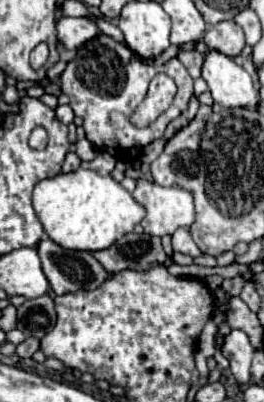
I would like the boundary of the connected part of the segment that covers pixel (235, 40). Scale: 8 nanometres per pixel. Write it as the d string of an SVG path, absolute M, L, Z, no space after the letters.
M221 21L207 29L205 45L209 45L209 49L225 53L227 57L237 57L245 45L245 35L235 21Z

